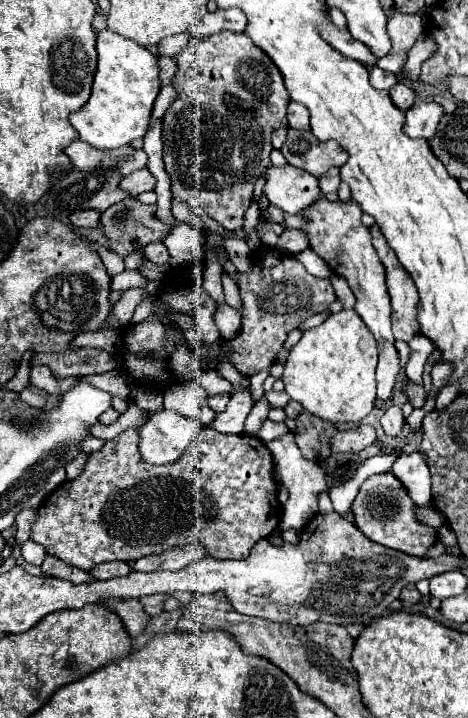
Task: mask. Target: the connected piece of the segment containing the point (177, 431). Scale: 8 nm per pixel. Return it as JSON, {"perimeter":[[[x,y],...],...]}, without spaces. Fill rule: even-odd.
{"perimeter":[[[162,410],[138,430],[138,450],[148,464],[176,462],[196,438],[200,426],[196,420],[180,416],[172,410]]]}

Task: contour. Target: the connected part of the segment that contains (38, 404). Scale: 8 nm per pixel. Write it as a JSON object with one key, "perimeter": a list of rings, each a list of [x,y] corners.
{"perimeter":[[[28,386],[28,388],[22,390],[22,400],[24,400],[28,406],[32,406],[32,408],[42,410],[42,408],[46,406],[46,392]]]}

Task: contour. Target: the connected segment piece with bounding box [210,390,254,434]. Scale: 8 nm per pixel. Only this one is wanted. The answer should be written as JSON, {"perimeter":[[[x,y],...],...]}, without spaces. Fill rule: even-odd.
{"perimeter":[[[250,390],[236,392],[230,398],[226,410],[222,414],[216,414],[210,428],[220,432],[220,434],[242,434],[244,432],[244,420],[248,416],[248,412],[252,410],[252,406],[254,406],[254,402],[250,398]]]}

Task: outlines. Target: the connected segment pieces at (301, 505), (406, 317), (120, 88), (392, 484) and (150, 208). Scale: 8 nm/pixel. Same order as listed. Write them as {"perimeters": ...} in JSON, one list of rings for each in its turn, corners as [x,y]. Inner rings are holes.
{"perimeters":[[[[288,432],[282,438],[274,440],[268,444],[268,450],[274,456],[276,462],[276,474],[280,476],[282,486],[288,490],[288,500],[284,504],[284,514],[282,514],[282,522],[280,522],[280,530],[302,530],[316,514],[318,514],[318,496],[322,492],[328,492],[326,486],[326,470],[312,460],[306,460],[302,456],[302,452],[296,446],[294,434]]],[[[374,224],[370,228],[372,232],[372,244],[386,268],[386,286],[390,294],[390,304],[392,304],[392,332],[394,338],[398,340],[412,340],[418,334],[416,326],[416,286],[412,278],[408,278],[408,272],[396,262],[396,254],[388,246],[386,238],[382,236],[380,228]]],[[[98,32],[98,72],[94,76],[94,86],[90,100],[74,114],[70,114],[70,124],[76,128],[80,140],[96,148],[118,148],[130,144],[134,138],[146,134],[152,104],[160,92],[158,80],[158,56],[124,38],[116,32]]],[[[386,472],[386,474],[370,476],[360,486],[360,492],[352,504],[352,512],[354,512],[356,526],[372,542],[404,552],[408,556],[424,556],[428,548],[436,542],[436,530],[416,522],[416,516],[412,514],[412,506],[414,502],[408,498],[408,492],[404,492],[400,480],[392,478],[392,474]]],[[[124,198],[122,202],[112,204],[106,212],[102,212],[100,224],[102,232],[110,242],[110,250],[116,252],[118,256],[128,256],[130,252],[144,248],[150,242],[163,241],[170,232],[170,227],[160,221],[156,216],[157,205],[142,204],[136,198]]]]}

